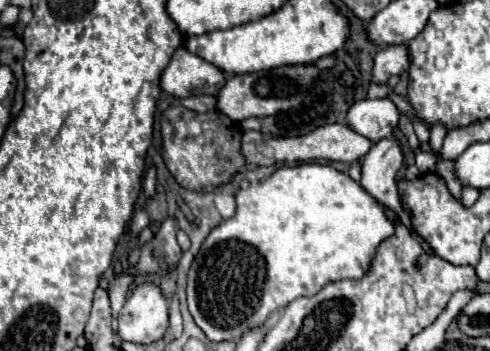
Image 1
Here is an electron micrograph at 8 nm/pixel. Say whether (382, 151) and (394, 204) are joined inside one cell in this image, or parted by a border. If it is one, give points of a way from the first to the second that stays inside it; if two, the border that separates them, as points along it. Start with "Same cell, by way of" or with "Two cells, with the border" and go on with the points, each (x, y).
Same cell, by way of (375, 160), (381, 197)

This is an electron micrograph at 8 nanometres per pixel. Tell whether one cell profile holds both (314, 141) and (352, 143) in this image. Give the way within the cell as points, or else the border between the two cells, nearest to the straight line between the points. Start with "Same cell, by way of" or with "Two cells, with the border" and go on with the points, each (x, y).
Same cell, by way of (326, 151)

